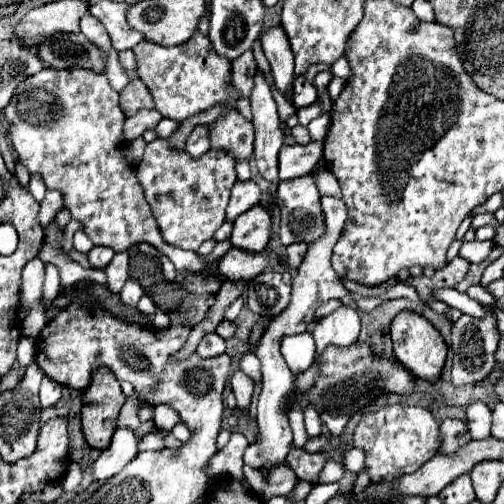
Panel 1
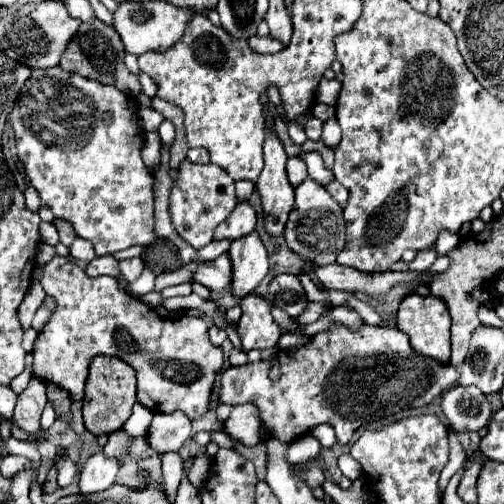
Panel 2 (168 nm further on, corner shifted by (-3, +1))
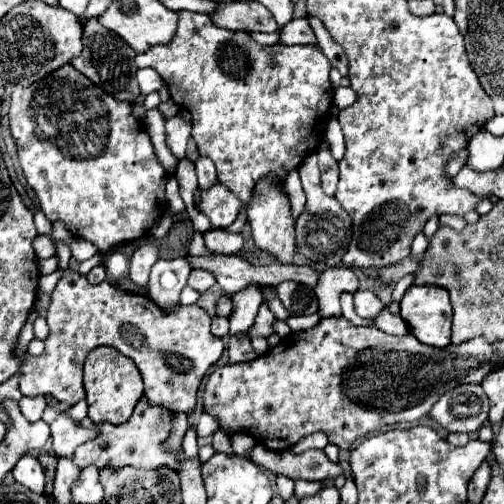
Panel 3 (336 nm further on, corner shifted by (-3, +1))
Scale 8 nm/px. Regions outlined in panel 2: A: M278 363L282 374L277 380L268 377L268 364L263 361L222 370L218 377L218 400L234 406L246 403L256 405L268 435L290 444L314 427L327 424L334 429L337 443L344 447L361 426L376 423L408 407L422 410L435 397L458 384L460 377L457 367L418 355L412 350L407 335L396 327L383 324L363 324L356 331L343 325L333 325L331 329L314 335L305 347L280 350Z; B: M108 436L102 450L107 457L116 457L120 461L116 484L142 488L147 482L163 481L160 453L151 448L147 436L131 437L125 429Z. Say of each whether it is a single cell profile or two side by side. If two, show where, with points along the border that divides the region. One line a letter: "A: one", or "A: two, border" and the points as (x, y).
A: one
B: one

